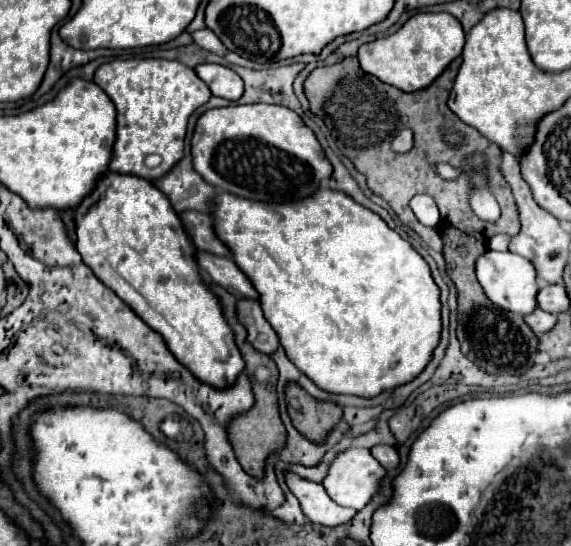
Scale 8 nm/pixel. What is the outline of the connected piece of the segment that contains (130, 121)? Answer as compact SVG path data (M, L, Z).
M170 59L110 61L96 69L94 83L114 101L116 107L116 139L110 159L110 171L138 175L148 181L152 181L154 177L162 177L162 173L168 173L170 165L174 165L174 161L182 157L188 117L212 97L208 85L194 73L194 69Z

